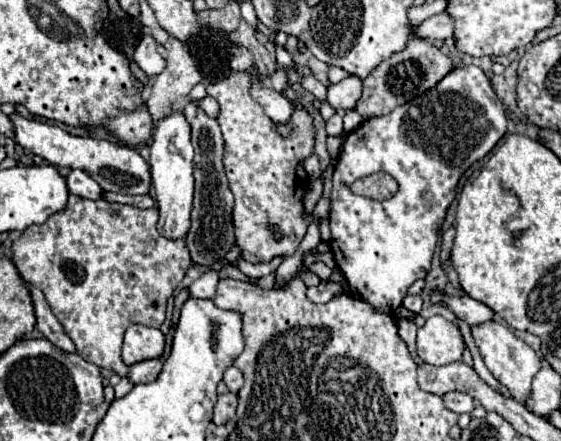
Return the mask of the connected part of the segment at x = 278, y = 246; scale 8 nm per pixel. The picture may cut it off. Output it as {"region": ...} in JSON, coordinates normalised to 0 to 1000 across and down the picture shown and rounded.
{"region":[[[410,166],[399,179],[374,188],[367,206],[392,234],[389,283],[399,311],[399,383],[410,433],[417,438],[414,492],[421,556],[428,560],[435,592],[471,596],[492,578],[524,578],[556,506],[556,492],[538,492],[538,451],[549,420],[538,370],[560,329],[560,297],[549,252],[528,247],[520,265],[520,302],[506,315],[492,306],[488,279],[446,220],[442,197],[442,166]]]}

